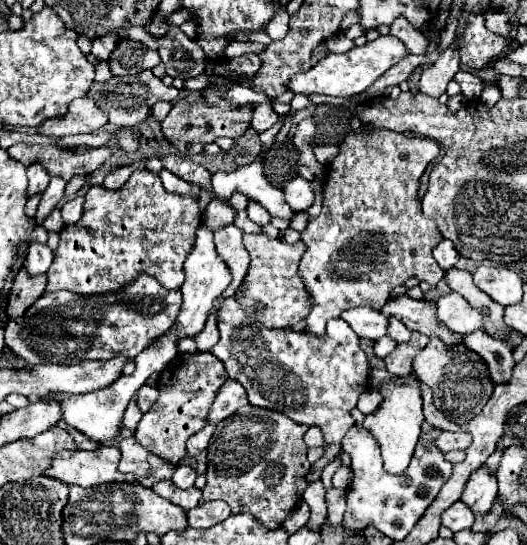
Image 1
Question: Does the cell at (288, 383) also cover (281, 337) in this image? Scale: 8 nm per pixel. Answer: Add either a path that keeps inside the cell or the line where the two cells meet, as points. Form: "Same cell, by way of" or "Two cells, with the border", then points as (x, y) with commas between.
Same cell, by way of (274, 357)

